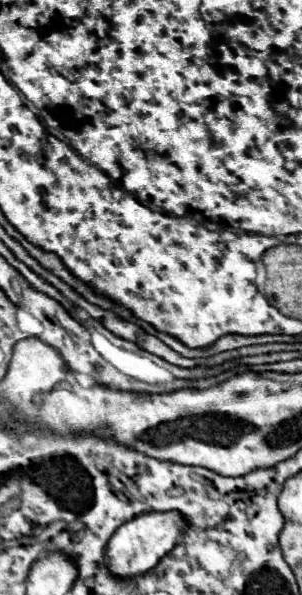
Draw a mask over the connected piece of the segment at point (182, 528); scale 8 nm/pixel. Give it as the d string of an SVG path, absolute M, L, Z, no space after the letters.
M151 510L151 512L137 514L133 520L125 522L109 540L109 546L107 546L109 570L115 576L123 576L123 578L149 572L181 540L187 528L189 528L189 520L179 510L169 510L169 512Z

